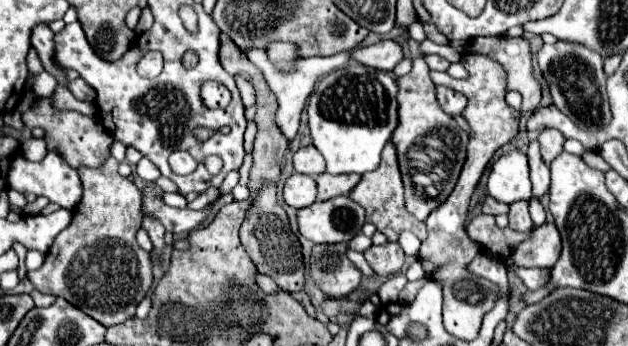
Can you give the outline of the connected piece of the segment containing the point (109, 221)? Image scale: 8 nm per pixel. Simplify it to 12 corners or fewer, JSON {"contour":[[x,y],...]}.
{"contour":[[109,158],[83,198],[39,292],[105,328],[135,318],[153,282],[135,240],[139,188]]}

